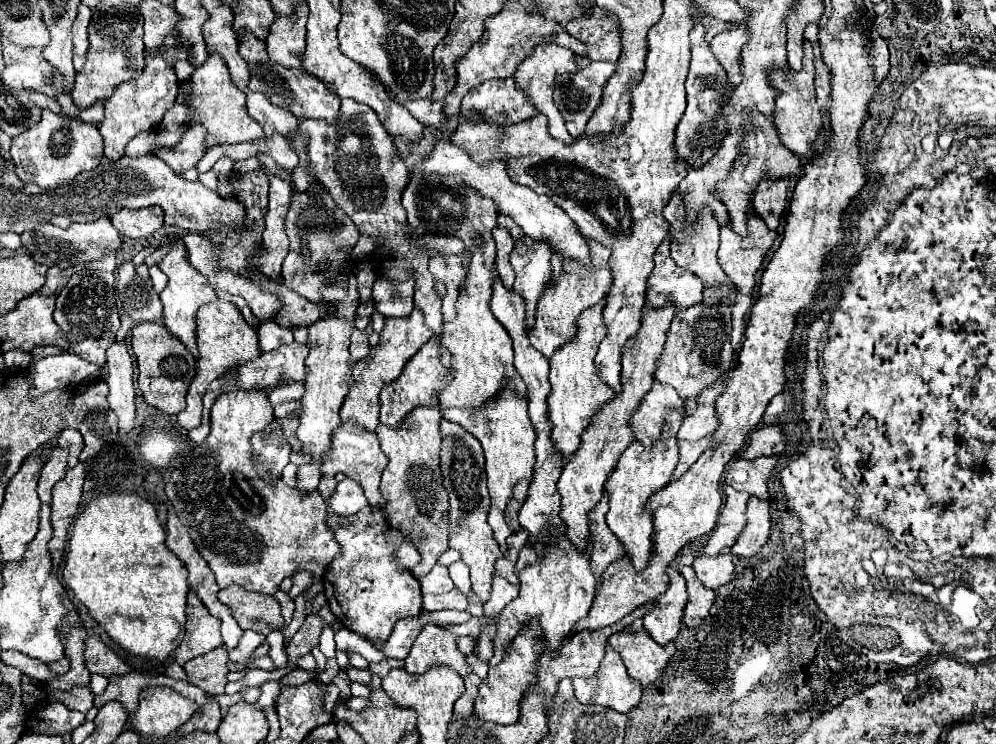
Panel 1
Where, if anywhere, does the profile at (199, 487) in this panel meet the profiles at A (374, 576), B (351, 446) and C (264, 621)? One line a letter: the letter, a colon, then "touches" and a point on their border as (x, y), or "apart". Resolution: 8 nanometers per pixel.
A: touches (335, 539)
B: touches (323, 500)
C: touches (246, 589)

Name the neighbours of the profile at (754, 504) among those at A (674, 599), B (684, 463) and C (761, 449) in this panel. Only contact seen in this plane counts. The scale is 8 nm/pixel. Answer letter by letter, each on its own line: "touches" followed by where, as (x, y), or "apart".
A: apart
B: apart
C: apart

